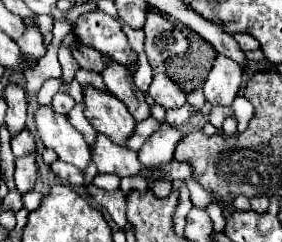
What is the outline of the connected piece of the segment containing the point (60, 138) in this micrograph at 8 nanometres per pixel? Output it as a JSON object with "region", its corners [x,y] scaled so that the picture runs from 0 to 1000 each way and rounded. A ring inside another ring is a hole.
{"region":[[[138,442],[124,467],[124,517],[160,607],[188,616],[216,665],[301,707],[323,674],[316,599],[230,475],[202,475],[188,442]]]}

